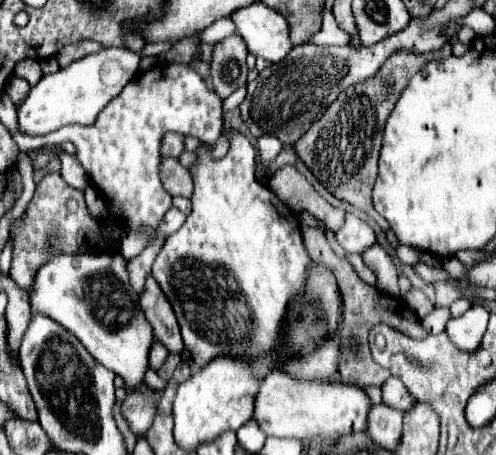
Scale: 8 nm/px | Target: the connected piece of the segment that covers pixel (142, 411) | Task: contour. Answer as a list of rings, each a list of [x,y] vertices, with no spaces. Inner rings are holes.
[[[141,384],[137,388],[137,392],[133,392],[131,396],[127,396],[123,400],[121,412],[133,434],[141,436],[149,430],[149,426],[153,424],[153,418],[157,414],[159,400],[161,400],[161,392],[145,386],[145,384]]]

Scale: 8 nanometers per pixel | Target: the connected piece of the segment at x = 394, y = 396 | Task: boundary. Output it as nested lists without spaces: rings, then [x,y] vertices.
[[[391,376],[383,384],[381,390],[383,390],[383,404],[387,404],[391,408],[399,408],[399,410],[405,412],[405,410],[409,410],[415,404],[415,400],[407,394],[405,384],[399,378],[395,378],[395,376]]]

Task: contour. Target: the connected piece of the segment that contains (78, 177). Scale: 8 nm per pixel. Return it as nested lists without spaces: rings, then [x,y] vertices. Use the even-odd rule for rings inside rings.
[[[59,154],[61,158],[61,176],[63,180],[73,186],[73,188],[87,188],[89,186],[89,178],[81,166],[81,162],[77,162],[75,156],[69,156],[69,154]]]

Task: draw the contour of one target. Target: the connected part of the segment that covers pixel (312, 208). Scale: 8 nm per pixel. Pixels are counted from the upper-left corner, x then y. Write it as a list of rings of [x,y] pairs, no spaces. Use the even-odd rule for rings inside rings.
[[[283,166],[279,168],[271,180],[269,188],[285,202],[289,208],[301,208],[309,210],[313,216],[317,216],[323,224],[327,224],[331,230],[341,228],[345,210],[331,206],[327,200],[323,200],[315,188],[307,182],[303,174],[295,166]]]

